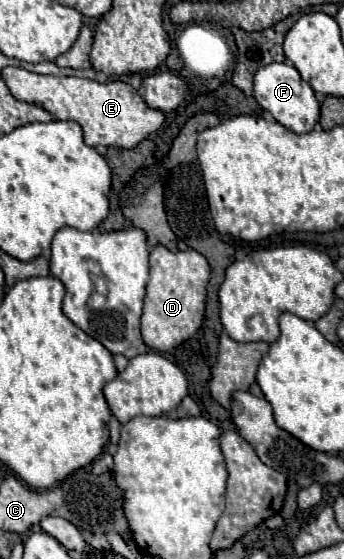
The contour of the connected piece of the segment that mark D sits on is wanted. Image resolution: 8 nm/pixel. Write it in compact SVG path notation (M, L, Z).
M157 245L149 253L151 277L147 283L145 307L141 315L141 335L149 349L153 351L171 351L179 343L191 339L203 323L207 281L209 281L209 263L207 259L189 249L189 251L169 251L163 245Z

